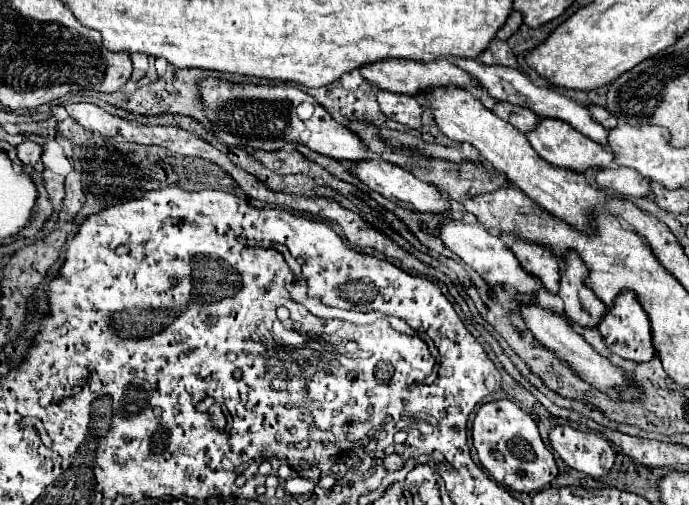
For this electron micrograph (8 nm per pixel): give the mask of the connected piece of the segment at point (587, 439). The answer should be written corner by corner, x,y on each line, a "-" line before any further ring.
569,424
557,426
557,432
549,432
549,444
569,468
585,472
591,478
603,478
615,462
615,452
601,434
579,432

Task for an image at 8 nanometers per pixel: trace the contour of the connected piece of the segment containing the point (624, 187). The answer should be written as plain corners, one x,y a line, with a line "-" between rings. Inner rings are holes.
609,168
601,170
599,176
595,176
597,184
605,190
619,192
623,196
651,196
651,182
643,176
639,176
631,168

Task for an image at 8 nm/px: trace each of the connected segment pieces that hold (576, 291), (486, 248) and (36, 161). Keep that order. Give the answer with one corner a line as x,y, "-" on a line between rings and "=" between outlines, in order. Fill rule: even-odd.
569,252
561,266
561,290
559,296
565,302
565,314
581,328
597,328
607,308
589,290
583,280
587,278
587,266
575,252
=
445,218
439,226
437,226
437,236
443,240
443,244
457,254
467,266
471,266
485,282
489,284
501,284
501,286
509,286
515,292
523,294
523,296
531,296
537,290
541,290
539,280
531,278
517,262
517,258
513,256
513,252
503,244
501,238
489,234
479,222
461,222
461,220
453,220
453,218
=
29,140
17,146
17,156
19,156
19,160
21,160
23,164
27,164
27,166
33,166
35,172
43,172
41,152
43,152
43,148
41,148
39,144
35,144
35,142
29,142

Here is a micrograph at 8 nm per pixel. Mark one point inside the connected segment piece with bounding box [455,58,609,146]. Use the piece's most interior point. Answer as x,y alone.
504,84

